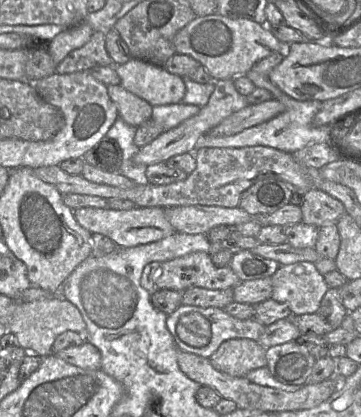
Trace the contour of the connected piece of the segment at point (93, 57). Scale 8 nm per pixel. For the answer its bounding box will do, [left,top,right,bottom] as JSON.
[55,31,115,73]

